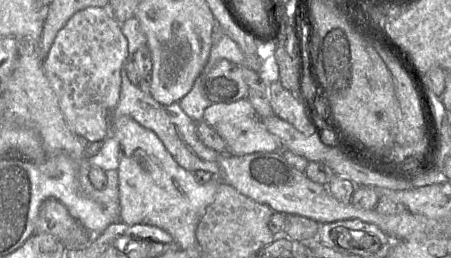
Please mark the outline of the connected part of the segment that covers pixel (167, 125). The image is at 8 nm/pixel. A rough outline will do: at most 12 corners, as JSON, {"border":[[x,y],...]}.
{"border":[[121,70],[115,116],[153,131],[182,168],[221,177],[178,102],[164,105]]}

